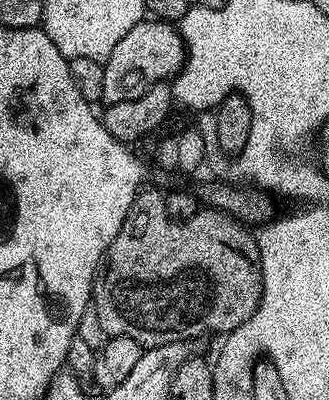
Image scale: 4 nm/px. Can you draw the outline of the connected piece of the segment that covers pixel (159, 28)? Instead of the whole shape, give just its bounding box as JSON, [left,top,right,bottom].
[103,19,186,105]

